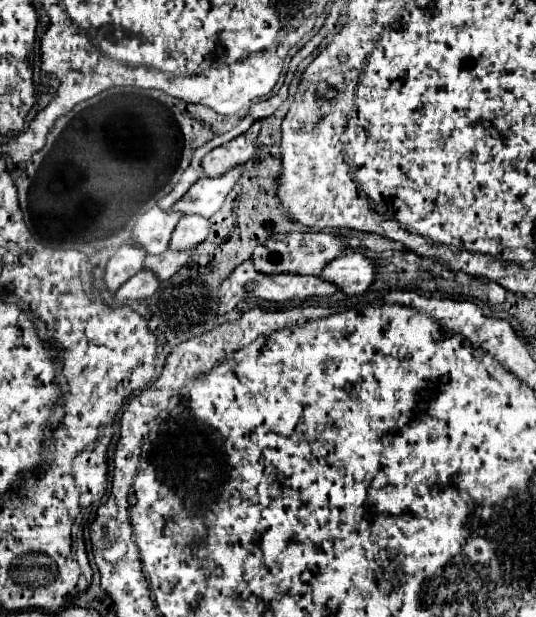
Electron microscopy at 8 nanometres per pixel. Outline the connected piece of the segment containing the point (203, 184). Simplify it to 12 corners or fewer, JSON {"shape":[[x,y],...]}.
{"shape":[[244,165],[216,179],[200,177],[172,207],[212,217],[240,179]]}

